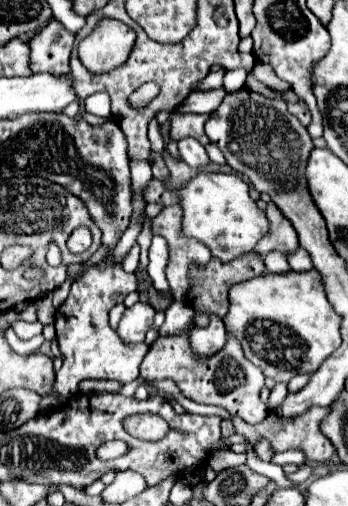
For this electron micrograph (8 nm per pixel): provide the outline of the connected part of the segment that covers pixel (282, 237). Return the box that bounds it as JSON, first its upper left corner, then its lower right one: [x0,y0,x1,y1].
[254,202,298,256]

